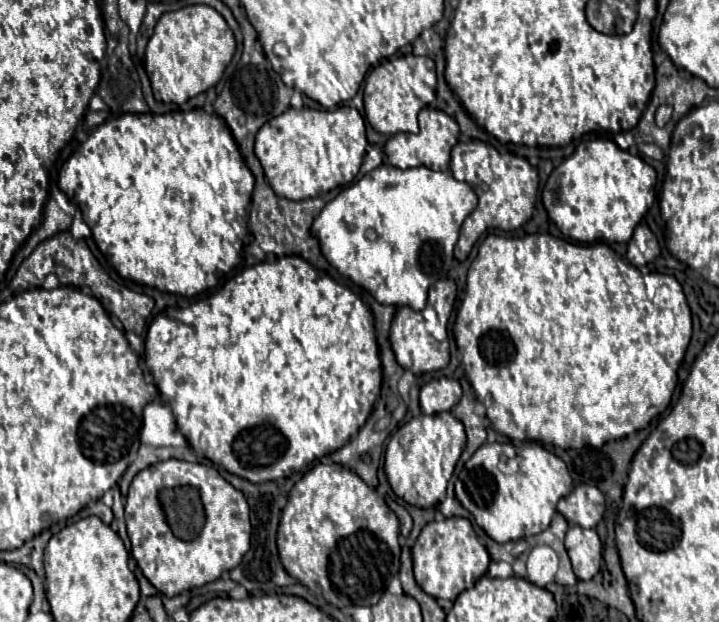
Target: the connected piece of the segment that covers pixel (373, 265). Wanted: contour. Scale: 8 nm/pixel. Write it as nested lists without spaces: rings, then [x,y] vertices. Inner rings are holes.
[[[382,164],[360,182],[350,184],[332,202],[328,202],[316,216],[310,232],[318,238],[324,258],[354,284],[368,290],[380,304],[410,306],[422,310],[426,306],[428,288],[448,276],[454,260],[452,250],[458,240],[460,226],[478,204],[476,194],[466,182],[454,180],[448,172],[434,172],[426,166],[400,170],[390,164]]]

